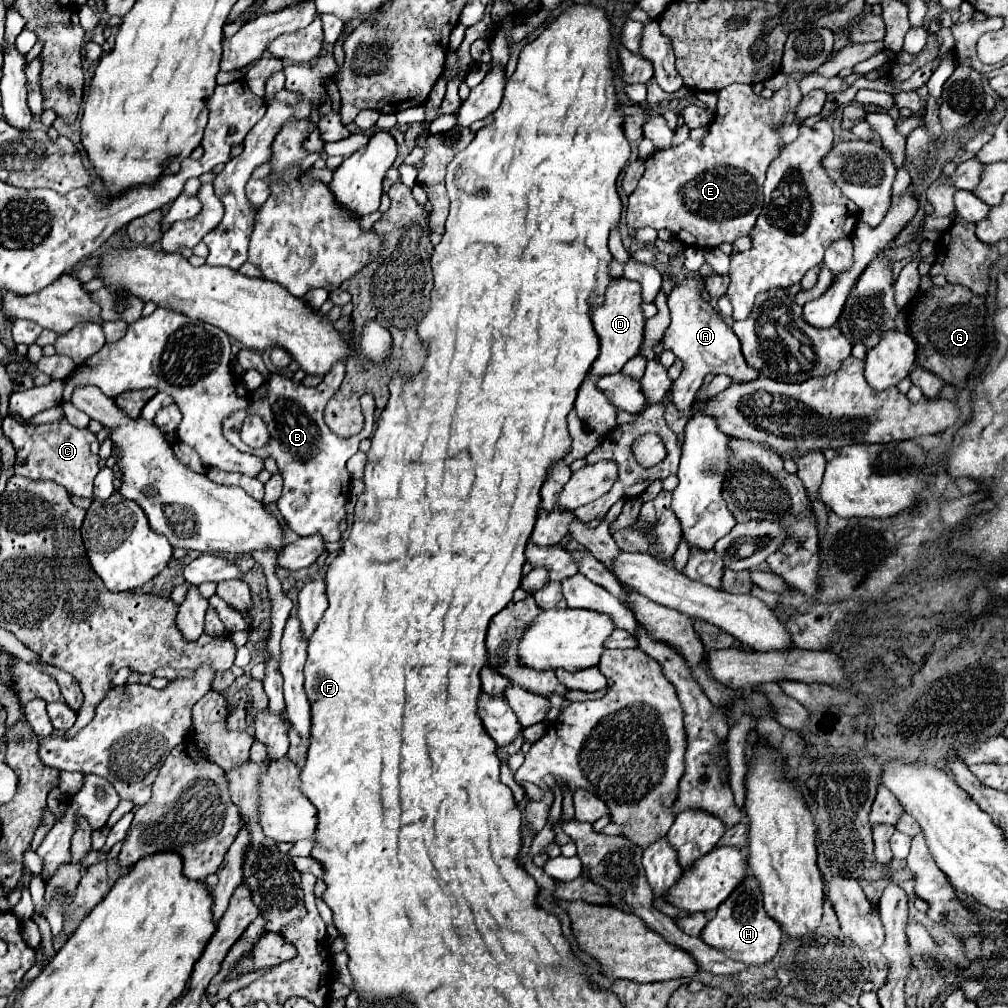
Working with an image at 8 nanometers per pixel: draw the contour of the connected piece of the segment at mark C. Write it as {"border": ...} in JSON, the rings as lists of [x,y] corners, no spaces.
{"border":[[[65,416],[59,422],[49,422],[49,424],[39,424],[39,426],[37,424],[5,424],[3,432],[17,450],[15,474],[25,476],[29,480],[53,480],[65,486],[69,494],[93,500],[93,480],[99,474],[99,460],[101,460],[97,434],[93,434],[89,428],[75,428],[73,424],[67,422]]]}

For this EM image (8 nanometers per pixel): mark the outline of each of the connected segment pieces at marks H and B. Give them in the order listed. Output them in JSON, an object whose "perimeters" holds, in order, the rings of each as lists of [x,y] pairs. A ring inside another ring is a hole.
{"perimeters":[[[[747,874],[745,880],[733,890],[733,894],[717,908],[715,916],[707,922],[701,932],[703,942],[723,950],[733,960],[743,960],[747,964],[765,964],[773,960],[783,940],[781,926],[765,912],[763,894],[759,882],[753,874]]],[[[337,364],[333,370],[323,378],[319,386],[307,388],[303,384],[295,384],[293,380],[281,376],[281,374],[271,374],[271,378],[265,382],[267,384],[267,396],[265,400],[251,402],[247,410],[235,412],[223,422],[223,436],[241,452],[257,454],[261,458],[275,458],[279,472],[283,476],[283,494],[277,500],[277,508],[299,536],[311,536],[311,534],[321,534],[325,542],[337,542],[341,538],[339,522],[347,518],[345,514],[345,502],[349,498],[349,486],[351,486],[351,476],[345,468],[347,460],[359,450],[359,442],[371,436],[373,430],[373,414],[376,405],[371,394],[363,394],[360,397],[360,405],[364,416],[364,426],[355,436],[351,438],[339,438],[335,432],[329,430],[329,426],[323,422],[323,410],[327,402],[339,392],[339,386],[345,376],[345,366]],[[249,414],[257,414],[263,418],[263,422],[269,426],[271,442],[269,446],[261,446],[261,450],[253,450],[245,446],[239,438],[241,434],[241,422]]]]}

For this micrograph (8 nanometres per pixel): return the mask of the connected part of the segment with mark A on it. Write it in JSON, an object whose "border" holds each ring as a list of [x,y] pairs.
{"border":[[[687,274],[683,280],[677,282],[677,286],[669,294],[669,310],[671,310],[671,324],[663,336],[665,350],[673,350],[679,360],[683,360],[683,372],[673,382],[673,404],[677,410],[687,412],[693,402],[695,394],[703,384],[703,378],[709,372],[727,374],[735,382],[749,382],[759,376],[757,370],[749,368],[743,354],[739,338],[733,334],[733,330],[721,320],[721,314],[711,308],[711,304],[705,300],[705,280],[695,278],[693,274]]]}

